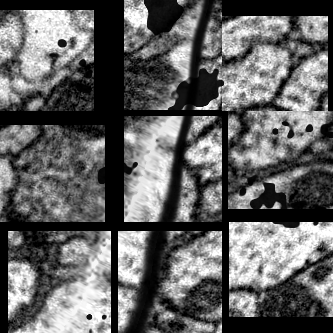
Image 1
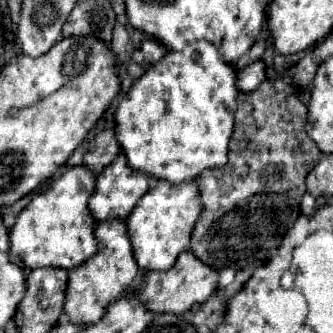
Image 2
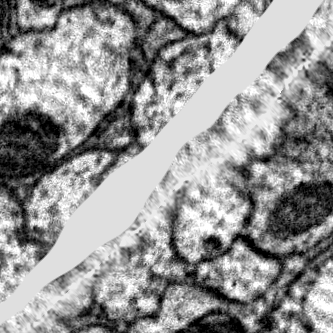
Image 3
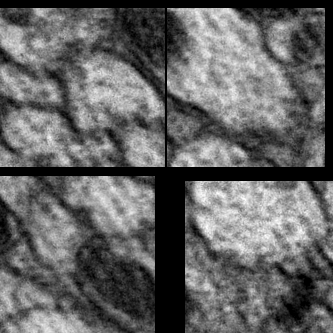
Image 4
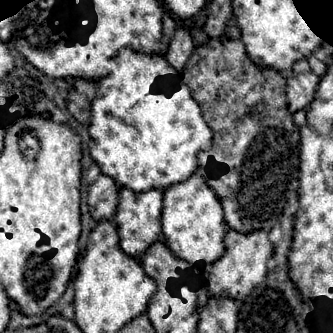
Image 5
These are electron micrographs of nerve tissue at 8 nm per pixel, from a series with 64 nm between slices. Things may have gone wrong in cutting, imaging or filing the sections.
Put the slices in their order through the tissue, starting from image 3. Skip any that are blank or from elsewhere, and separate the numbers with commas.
3, 4, 1, 2, 5

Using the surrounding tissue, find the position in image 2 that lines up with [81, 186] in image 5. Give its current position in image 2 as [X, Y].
[86, 132]

